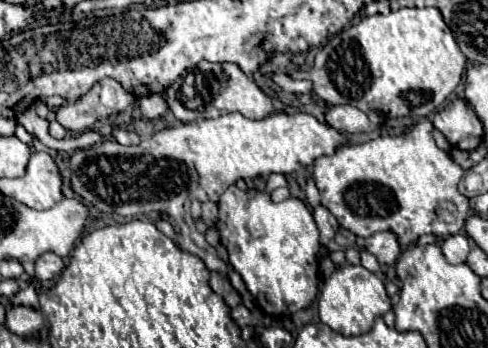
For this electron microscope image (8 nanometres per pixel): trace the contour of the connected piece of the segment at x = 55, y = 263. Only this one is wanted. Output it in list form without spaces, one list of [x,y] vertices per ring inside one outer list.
[[[45,252],[35,260],[35,278],[39,282],[53,280],[63,270],[63,260],[55,252]]]

